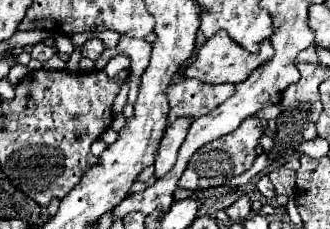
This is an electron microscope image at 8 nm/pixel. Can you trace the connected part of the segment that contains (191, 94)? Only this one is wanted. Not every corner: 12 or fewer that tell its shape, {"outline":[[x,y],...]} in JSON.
{"outline":[[184,80],[166,90],[168,124],[200,118],[230,94],[230,84]]}

